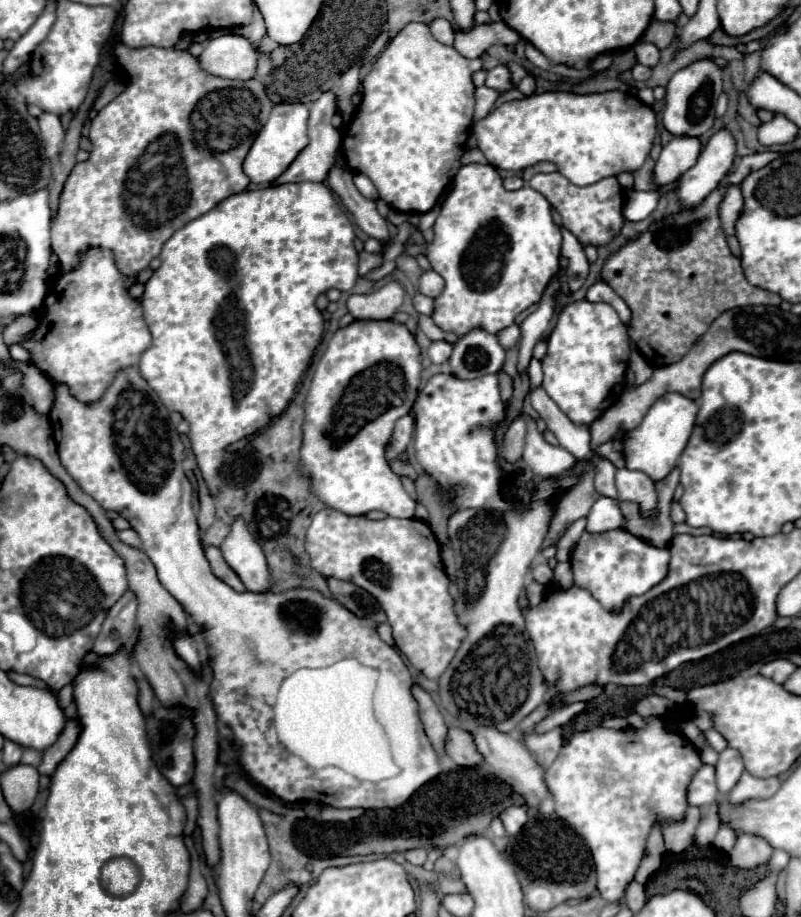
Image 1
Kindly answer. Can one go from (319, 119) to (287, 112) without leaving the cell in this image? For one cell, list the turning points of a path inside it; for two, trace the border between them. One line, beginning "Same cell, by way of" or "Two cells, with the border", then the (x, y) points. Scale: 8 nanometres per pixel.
Two cells, with the border (272, 185), (273, 181), (287, 170), (287, 167), (291, 165), (295, 157), (309, 144), (309, 105)

